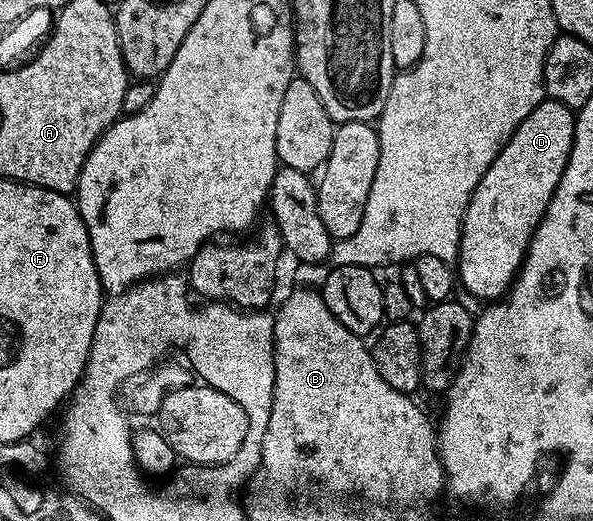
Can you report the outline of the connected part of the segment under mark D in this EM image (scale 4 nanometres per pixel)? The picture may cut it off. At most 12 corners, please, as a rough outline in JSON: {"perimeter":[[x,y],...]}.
{"perimeter":[[574,108],[531,109],[465,210],[460,286],[512,287],[561,183]]}

